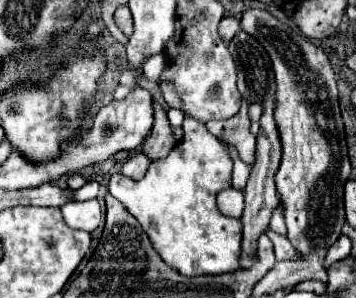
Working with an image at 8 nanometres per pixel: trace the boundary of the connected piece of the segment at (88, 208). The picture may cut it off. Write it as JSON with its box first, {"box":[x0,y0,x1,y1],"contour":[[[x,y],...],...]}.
{"box":[61,199,103,231],"contour":[[[97,199],[89,201],[69,201],[61,207],[61,213],[65,217],[65,223],[71,229],[81,229],[81,231],[95,231],[99,223],[103,221],[103,211]]]}

